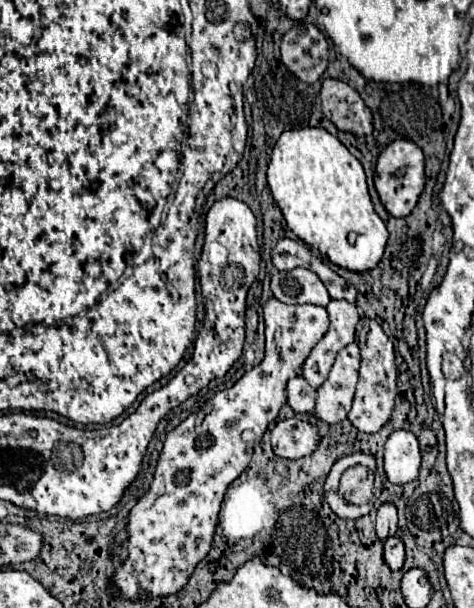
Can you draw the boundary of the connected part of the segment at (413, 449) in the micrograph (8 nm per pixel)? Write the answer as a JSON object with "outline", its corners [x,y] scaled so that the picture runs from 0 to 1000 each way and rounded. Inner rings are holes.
{"outline":[[[831,709],[810,735],[810,778],[823,794],[852,798],[882,785],[886,738],[865,709]]]}

